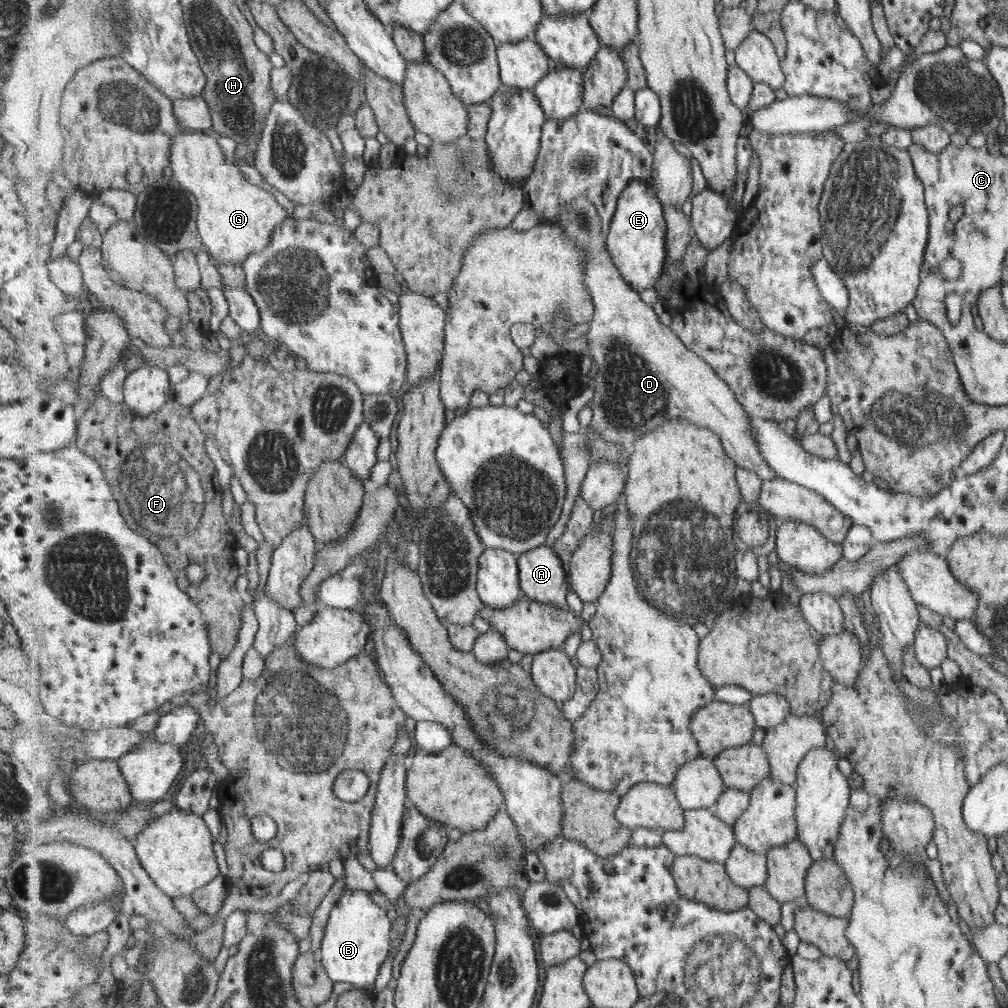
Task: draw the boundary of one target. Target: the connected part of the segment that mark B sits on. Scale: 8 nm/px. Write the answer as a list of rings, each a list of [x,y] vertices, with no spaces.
[[[346,890],[333,908],[327,925],[319,958],[334,982],[347,982],[356,989],[373,991],[383,962],[392,948],[392,922],[384,907],[379,906],[372,894],[363,890]]]

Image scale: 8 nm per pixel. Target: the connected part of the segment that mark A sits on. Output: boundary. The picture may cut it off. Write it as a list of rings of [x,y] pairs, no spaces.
[[[545,545],[519,556],[521,589],[529,599],[569,609],[567,574],[561,556]]]

